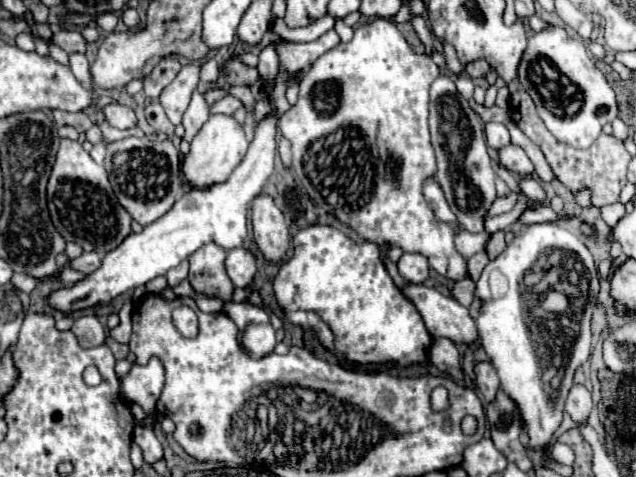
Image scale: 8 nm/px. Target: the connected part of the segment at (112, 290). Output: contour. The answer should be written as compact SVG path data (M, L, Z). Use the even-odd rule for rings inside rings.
M274 116L264 118L254 130L254 142L250 144L244 160L234 168L234 172L224 184L214 184L208 190L184 192L182 198L162 218L148 224L140 234L130 234L118 248L108 252L102 258L102 266L96 272L90 272L72 286L64 286L50 292L48 306L52 310L70 314L96 304L108 304L126 290L144 286L156 276L164 276L170 268L178 266L194 250L198 250L208 242L216 242L226 250L242 246L248 234L246 228L248 204L262 192L266 180L274 170L276 130L278 120Z

